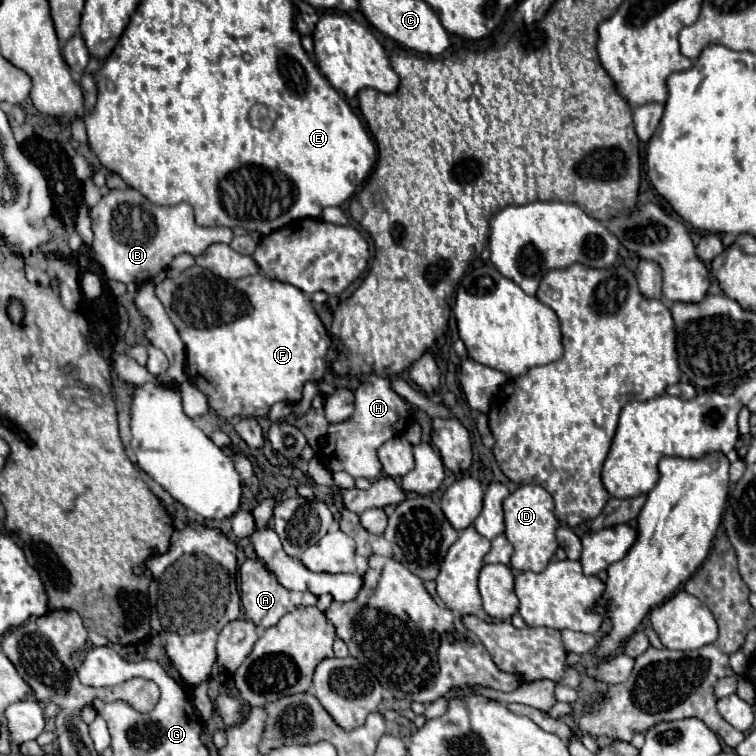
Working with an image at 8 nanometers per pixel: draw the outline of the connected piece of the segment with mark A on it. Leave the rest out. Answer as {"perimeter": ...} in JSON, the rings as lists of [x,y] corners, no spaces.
{"perimeter":[[[247,560],[241,564],[241,602],[245,608],[245,616],[255,622],[261,628],[269,628],[279,622],[279,618],[299,606],[315,606],[317,596],[311,592],[291,592],[283,588],[275,576],[259,562],[259,560]]]}

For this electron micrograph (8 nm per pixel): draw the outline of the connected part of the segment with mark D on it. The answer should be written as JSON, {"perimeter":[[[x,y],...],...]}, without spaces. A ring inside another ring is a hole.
{"perimeter":[[[523,484],[503,500],[503,512],[505,512],[505,536],[515,548],[515,554],[511,556],[511,568],[519,572],[545,570],[545,566],[551,562],[557,550],[555,540],[557,518],[553,514],[551,494],[543,486]]]}

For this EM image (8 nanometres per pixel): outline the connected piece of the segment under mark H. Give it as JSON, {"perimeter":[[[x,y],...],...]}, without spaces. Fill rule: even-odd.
{"perimeter":[[[373,376],[373,380],[365,380],[354,392],[354,396],[355,406],[353,416],[351,416],[347,422],[331,424],[331,426],[329,426],[327,444],[325,444],[323,450],[319,452],[319,458],[321,458],[321,462],[325,464],[325,468],[327,468],[329,472],[339,472],[339,470],[343,470],[343,472],[351,474],[353,478],[363,476],[363,478],[367,478],[367,480],[377,480],[379,474],[381,474],[381,462],[379,462],[379,458],[377,458],[377,448],[379,448],[383,442],[387,442],[389,438],[399,436],[399,434],[403,432],[403,426],[407,426],[407,424],[411,422],[411,414],[413,414],[413,412],[411,412],[411,408],[405,404],[405,400],[403,400],[399,394],[395,394],[395,392],[391,390],[389,380],[379,378],[379,376]]]}

